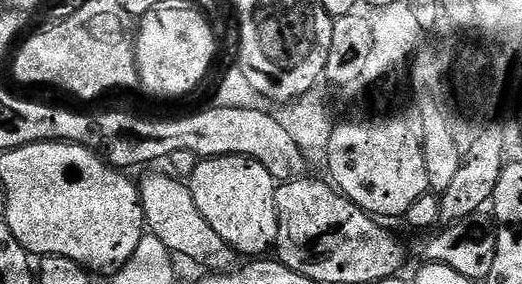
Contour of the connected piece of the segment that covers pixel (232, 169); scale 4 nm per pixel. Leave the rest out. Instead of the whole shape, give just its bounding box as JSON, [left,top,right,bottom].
[189,154,279,256]

